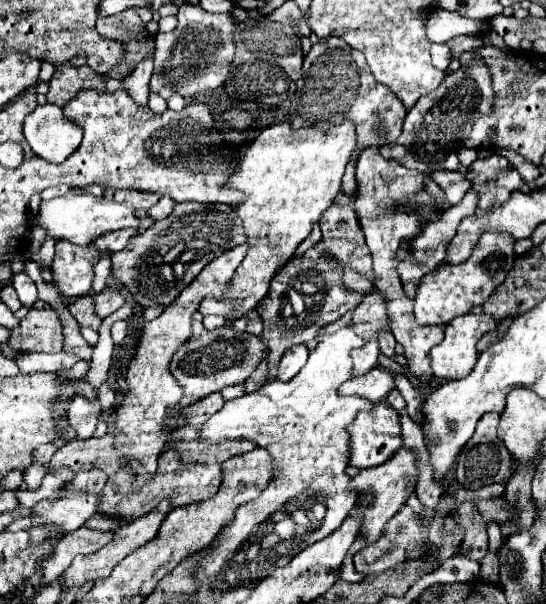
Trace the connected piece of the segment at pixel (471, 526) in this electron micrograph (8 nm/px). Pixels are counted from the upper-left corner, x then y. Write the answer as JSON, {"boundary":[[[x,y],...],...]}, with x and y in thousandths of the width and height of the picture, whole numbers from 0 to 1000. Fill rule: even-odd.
{"boundary":[[[848,834],[837,861],[852,874],[852,894],[844,904],[848,921],[877,930],[892,914],[892,877],[888,868],[881,864],[877,848],[863,834]]]}

